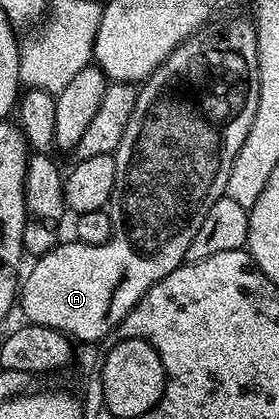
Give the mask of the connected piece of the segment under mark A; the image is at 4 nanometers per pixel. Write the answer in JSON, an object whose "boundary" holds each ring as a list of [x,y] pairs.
{"boundary":[[[253,25],[226,26],[222,30],[222,34],[206,33],[199,32],[186,39],[150,73],[145,82],[141,83],[136,108],[132,112],[132,120],[128,120],[128,128],[124,128],[124,136],[113,153],[116,164],[116,180],[108,207],[108,213],[112,220],[112,236],[99,246],[89,246],[77,240],[63,241],[61,244],[53,246],[46,254],[41,255],[35,261],[38,263],[27,274],[25,271],[20,282],[20,310],[22,306],[23,312],[26,313],[25,321],[27,323],[44,328],[56,328],[78,344],[81,342],[101,343],[102,339],[108,338],[110,333],[122,323],[124,316],[128,316],[128,312],[142,299],[144,292],[148,292],[148,288],[152,288],[152,284],[164,280],[164,276],[168,276],[168,272],[172,272],[186,262],[188,244],[192,244],[192,236],[196,236],[196,232],[200,232],[200,224],[204,224],[204,216],[208,216],[208,208],[212,208],[212,204],[216,204],[216,200],[220,200],[225,195],[228,172],[232,172],[232,160],[236,160],[236,152],[240,152],[240,144],[244,144],[244,140],[248,137],[248,128],[252,128],[252,119],[256,117],[256,104],[260,96],[257,29]]]}

